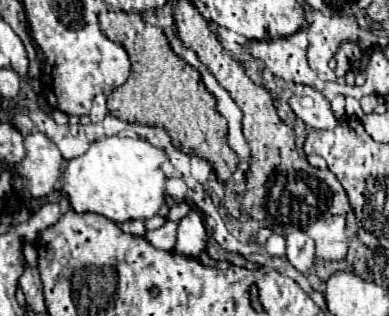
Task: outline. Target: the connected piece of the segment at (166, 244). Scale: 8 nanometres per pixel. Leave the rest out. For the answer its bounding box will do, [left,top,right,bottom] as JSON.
[145,221,177,251]

